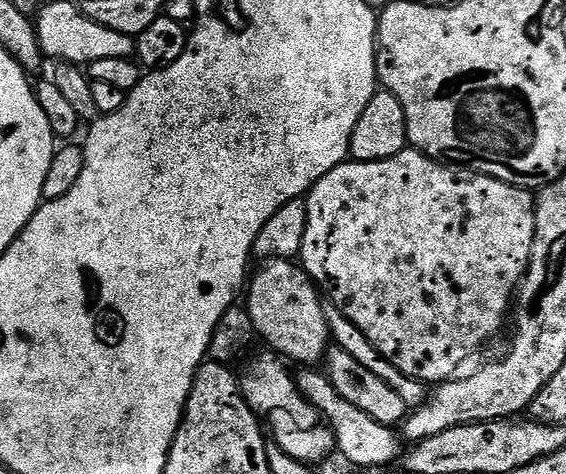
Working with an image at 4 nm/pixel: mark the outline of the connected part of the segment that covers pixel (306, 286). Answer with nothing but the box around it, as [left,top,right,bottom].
[247,259,331,363]

